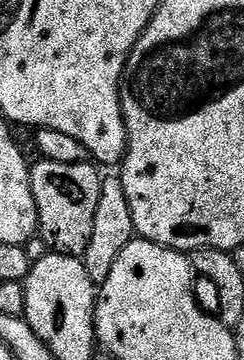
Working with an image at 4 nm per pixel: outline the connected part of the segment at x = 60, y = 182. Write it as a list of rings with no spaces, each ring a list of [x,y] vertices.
[[[35,160],[30,165],[30,190],[38,212],[38,233],[44,239],[47,250],[82,259],[89,244],[92,243],[93,227],[95,226],[96,207],[99,206],[103,174],[97,164],[84,163],[52,163],[51,161]]]

